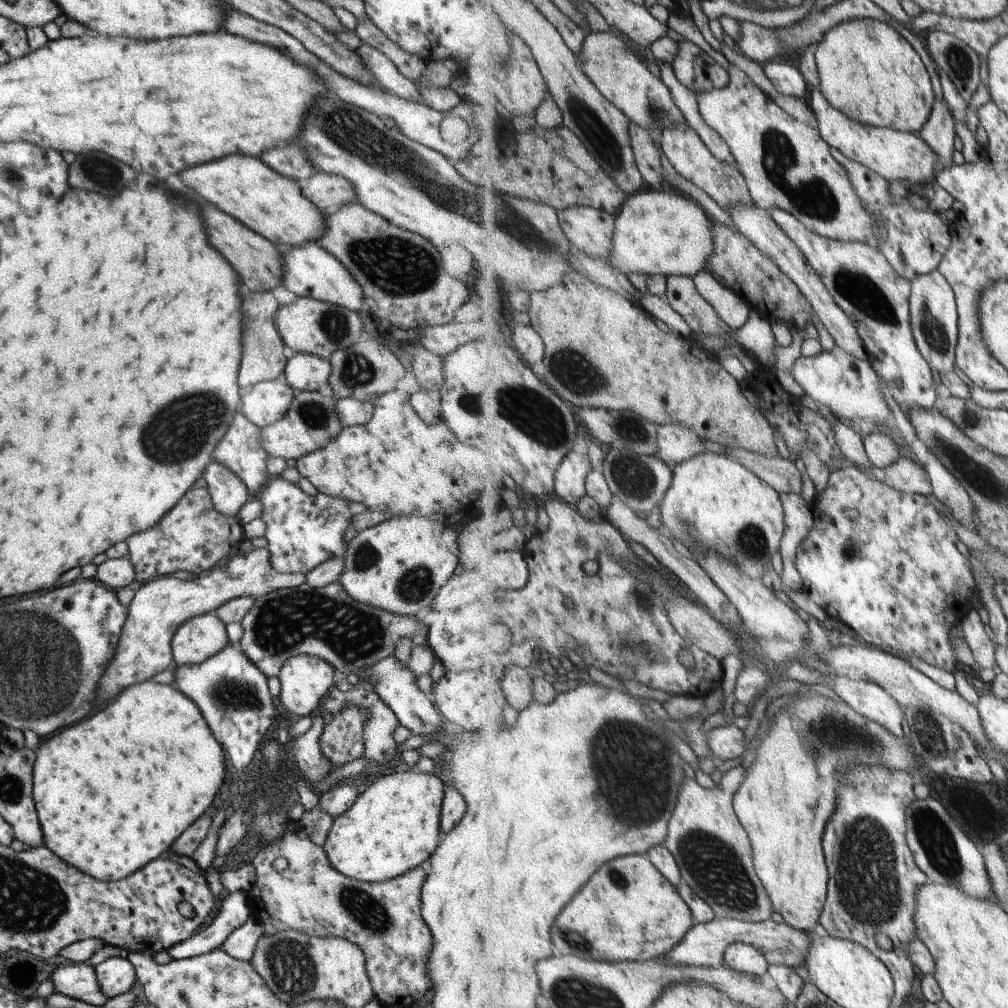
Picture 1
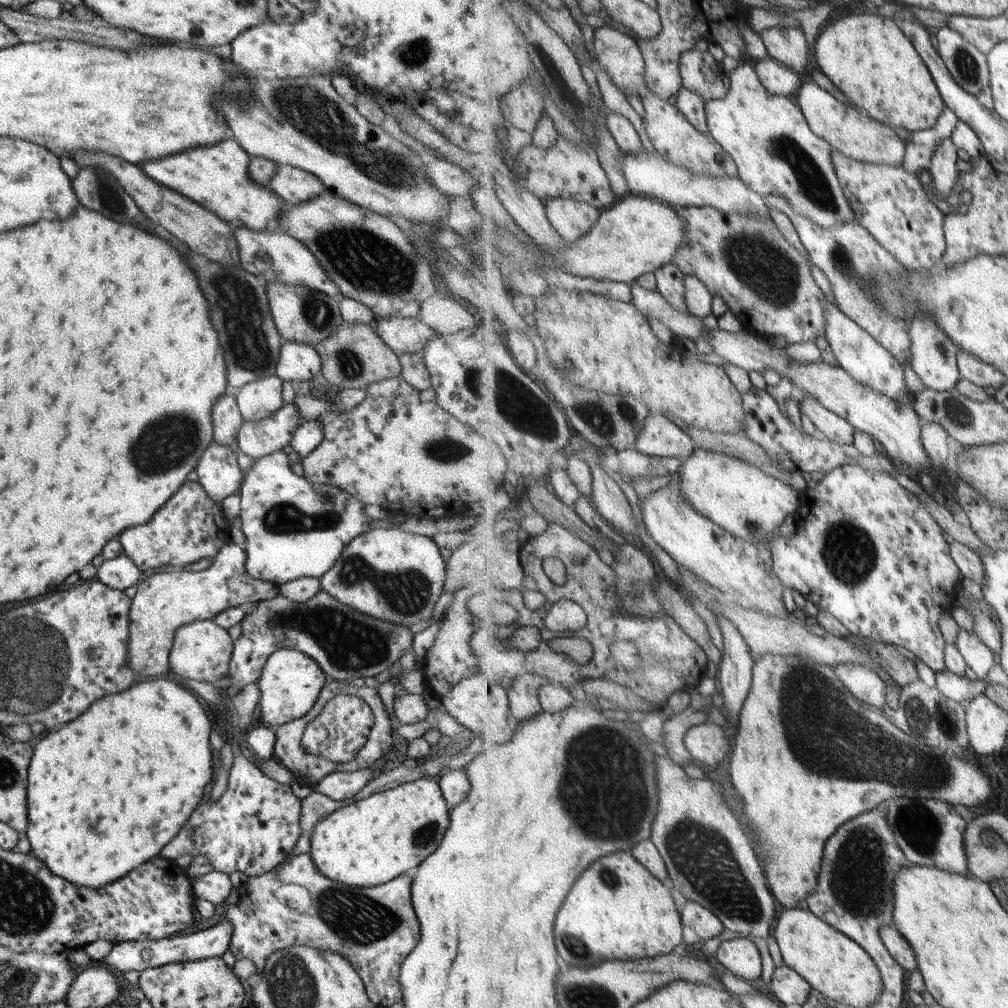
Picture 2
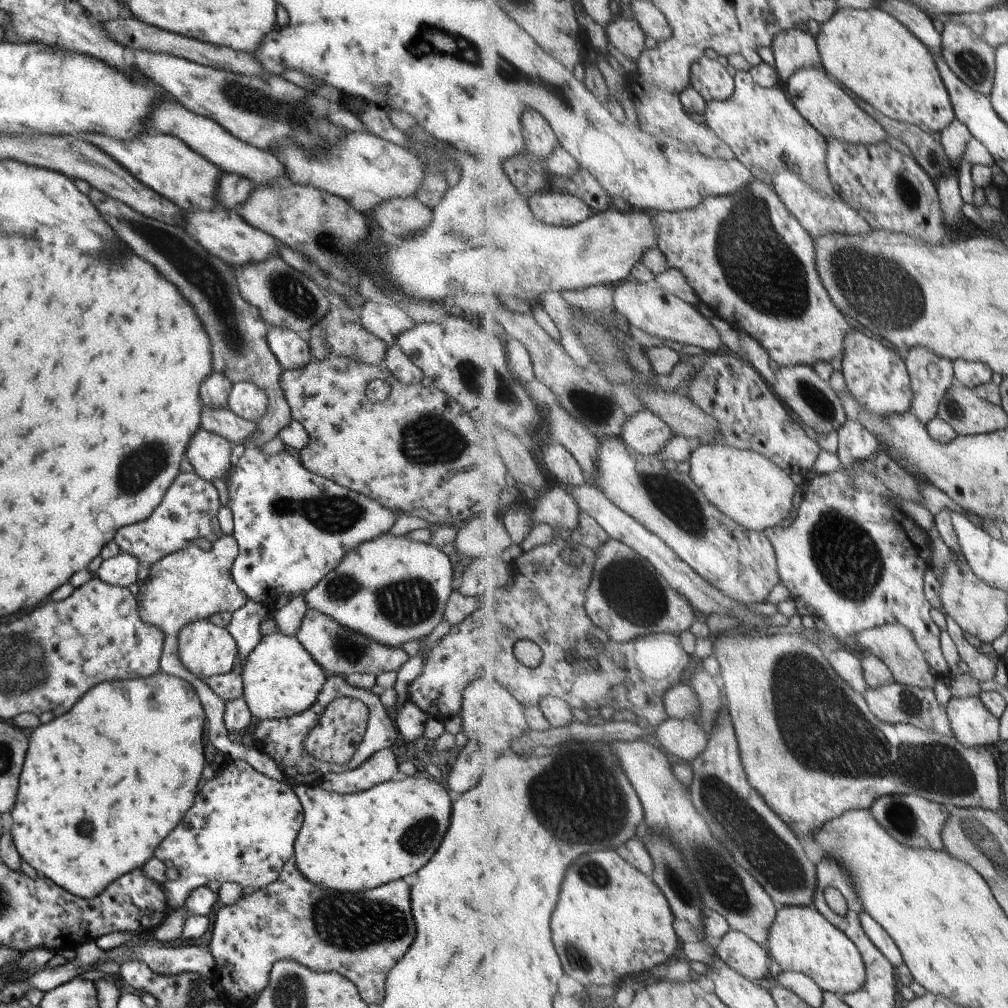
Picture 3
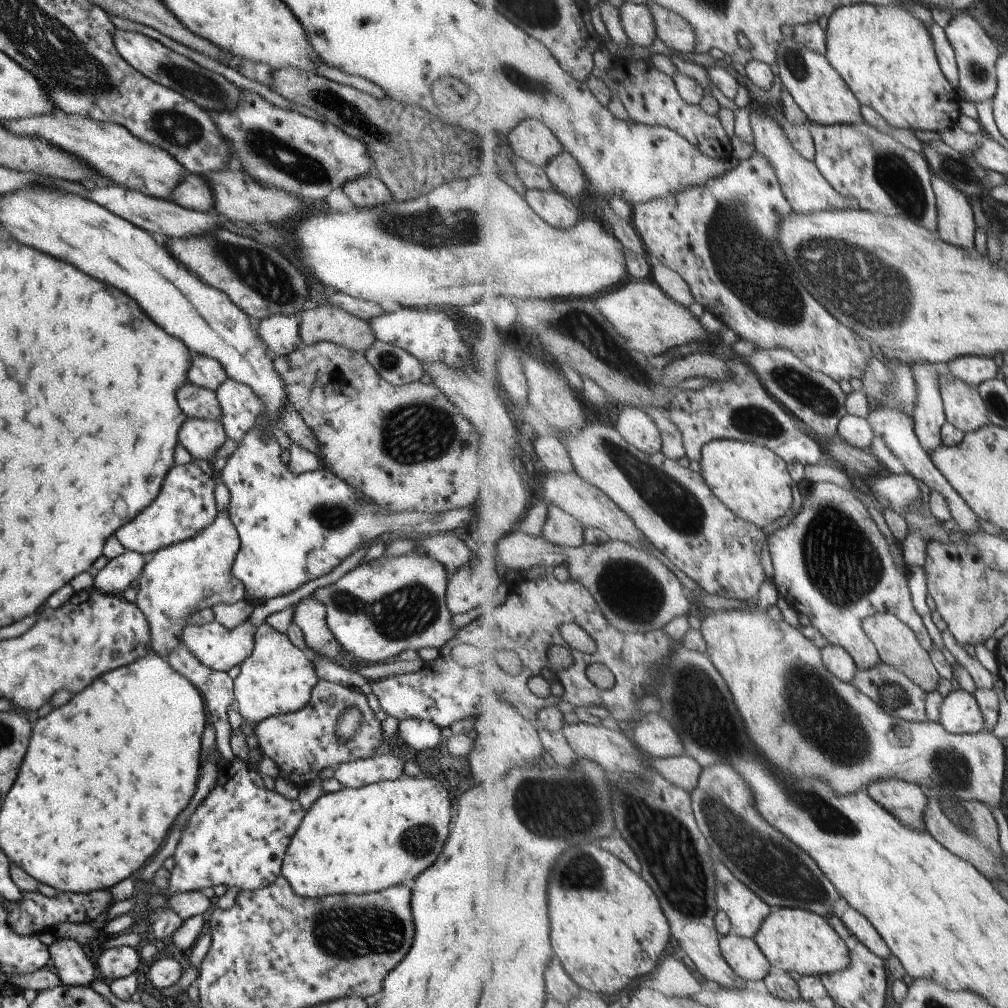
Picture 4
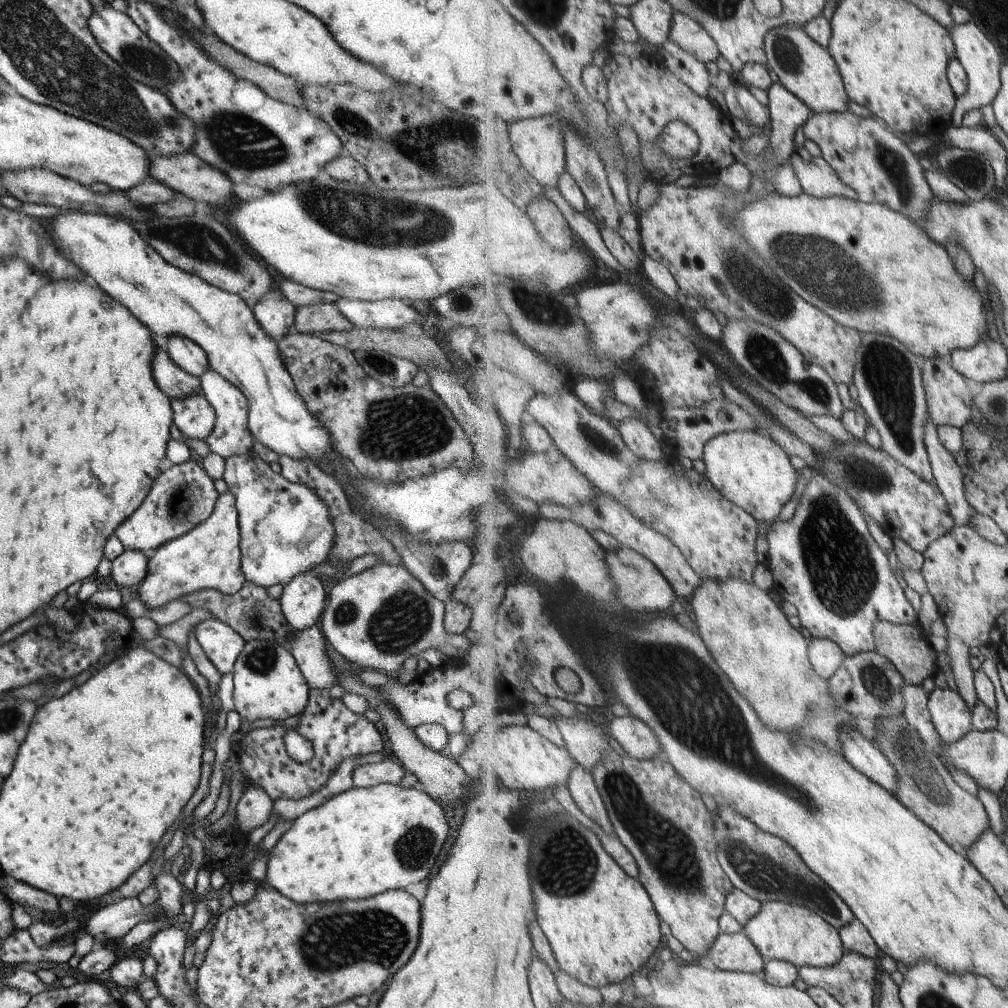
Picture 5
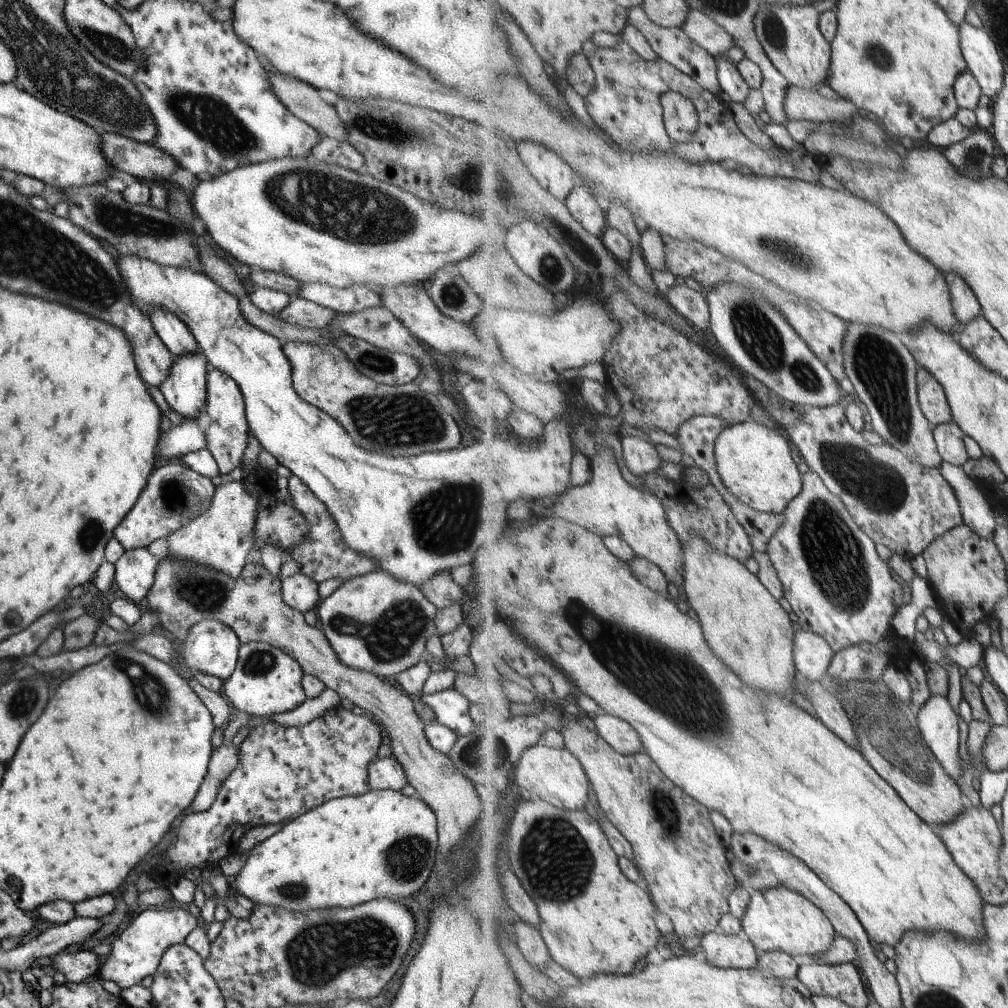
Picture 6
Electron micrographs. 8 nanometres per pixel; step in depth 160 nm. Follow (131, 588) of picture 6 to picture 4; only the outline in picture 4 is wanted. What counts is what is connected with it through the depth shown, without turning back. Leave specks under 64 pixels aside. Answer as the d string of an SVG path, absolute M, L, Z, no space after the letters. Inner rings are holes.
M123 551L119 556L108 560L103 568L92 572L92 588L105 594L121 593L142 572L143 558L135 551Z

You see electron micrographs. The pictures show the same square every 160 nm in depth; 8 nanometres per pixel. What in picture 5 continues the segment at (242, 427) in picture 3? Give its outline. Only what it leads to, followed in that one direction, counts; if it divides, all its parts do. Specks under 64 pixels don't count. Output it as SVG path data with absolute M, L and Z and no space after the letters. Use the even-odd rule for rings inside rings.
M165 352L153 358L153 380L169 400L184 399L200 392L200 380L181 370Z

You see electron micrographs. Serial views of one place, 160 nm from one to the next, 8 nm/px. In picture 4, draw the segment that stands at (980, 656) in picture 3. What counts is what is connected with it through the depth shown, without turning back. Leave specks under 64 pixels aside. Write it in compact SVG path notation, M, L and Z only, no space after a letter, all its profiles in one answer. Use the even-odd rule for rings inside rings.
M947 631L944 632L944 639L948 650L955 656L955 659L970 673L978 687L993 689L995 676L991 674L979 660L967 653L967 650L958 643L956 636Z

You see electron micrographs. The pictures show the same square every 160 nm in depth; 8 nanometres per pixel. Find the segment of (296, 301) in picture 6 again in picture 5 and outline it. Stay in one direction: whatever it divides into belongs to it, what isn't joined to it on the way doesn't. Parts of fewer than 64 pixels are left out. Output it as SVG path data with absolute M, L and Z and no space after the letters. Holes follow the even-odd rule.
M333 303L297 307L294 311L292 331L297 334L317 336L320 332L350 331L353 328Z

